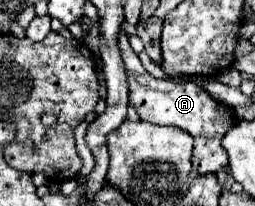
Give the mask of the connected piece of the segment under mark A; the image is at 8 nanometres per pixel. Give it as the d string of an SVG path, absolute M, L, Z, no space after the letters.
M124 30L120 34L118 42L120 42L118 46L122 52L124 66L126 66L128 82L130 82L130 104L138 110L140 118L146 122L152 122L152 124L178 126L178 128L186 130L188 134L192 134L192 138L194 138L194 168L200 174L218 172L220 168L228 166L226 152L222 150L222 138L224 138L228 126L232 126L236 122L234 112L228 106L216 102L212 96L208 96L198 84L180 82L182 76L176 76L176 80L156 80L154 76L150 76L144 70L144 66L140 64L140 58L130 48Z

